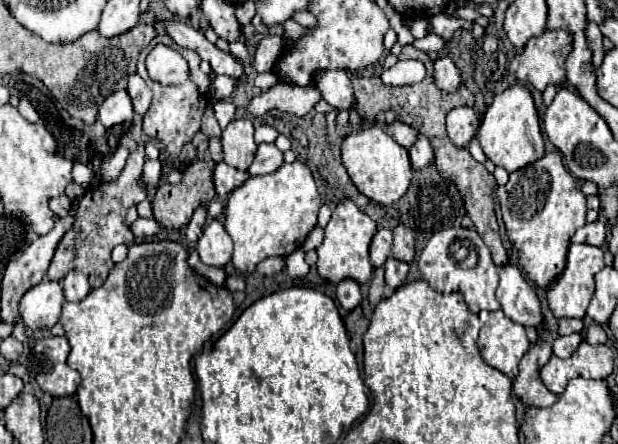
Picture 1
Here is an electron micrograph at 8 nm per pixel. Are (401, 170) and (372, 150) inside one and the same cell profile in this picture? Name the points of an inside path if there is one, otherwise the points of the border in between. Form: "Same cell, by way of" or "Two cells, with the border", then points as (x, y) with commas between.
Same cell, by way of (389, 156)

